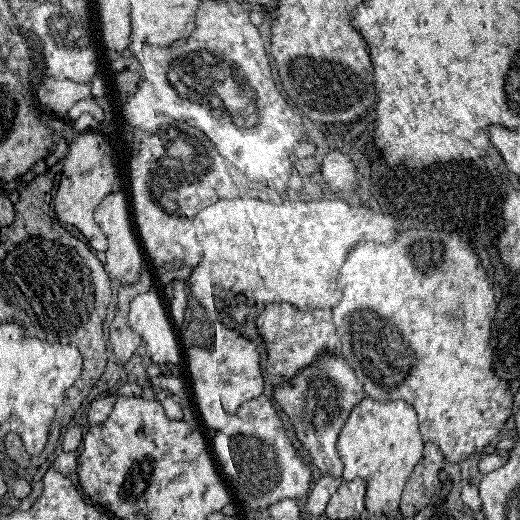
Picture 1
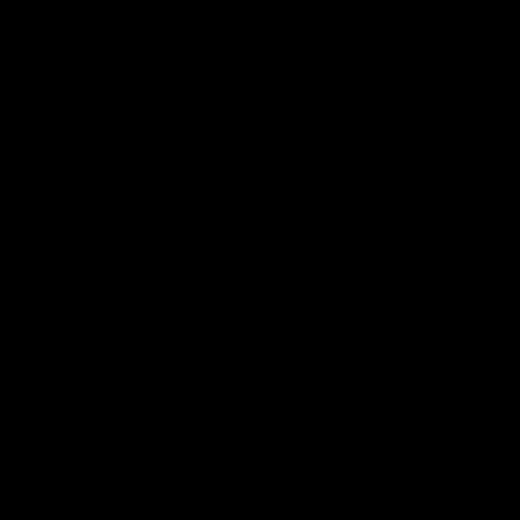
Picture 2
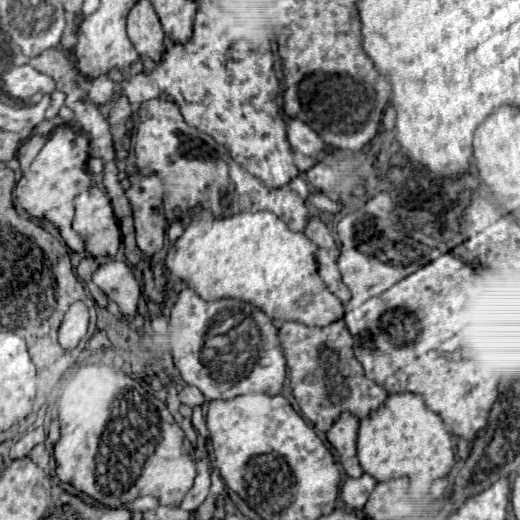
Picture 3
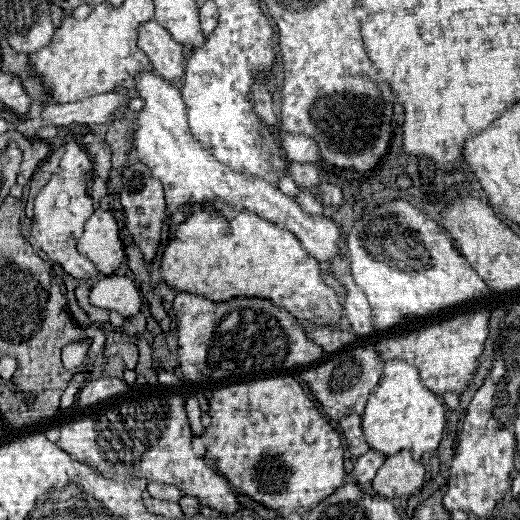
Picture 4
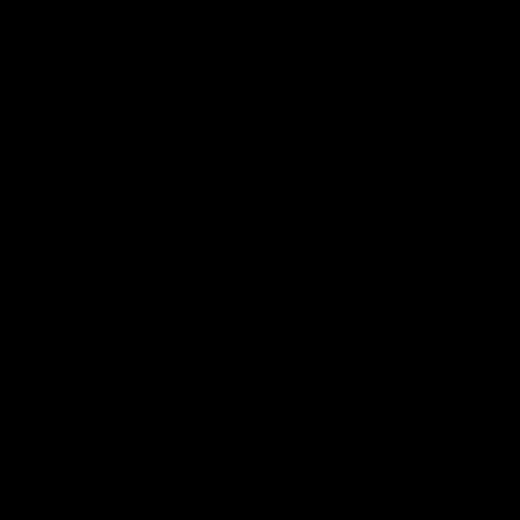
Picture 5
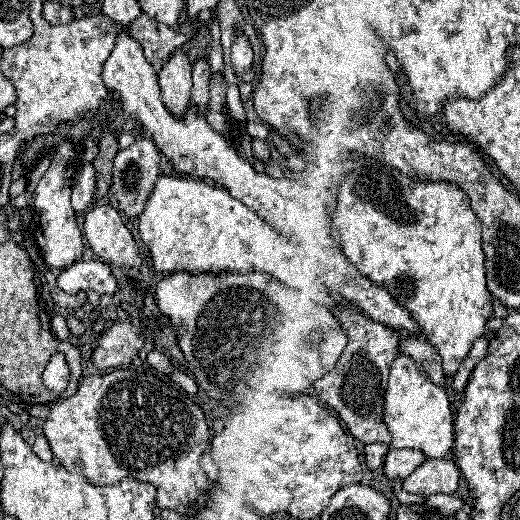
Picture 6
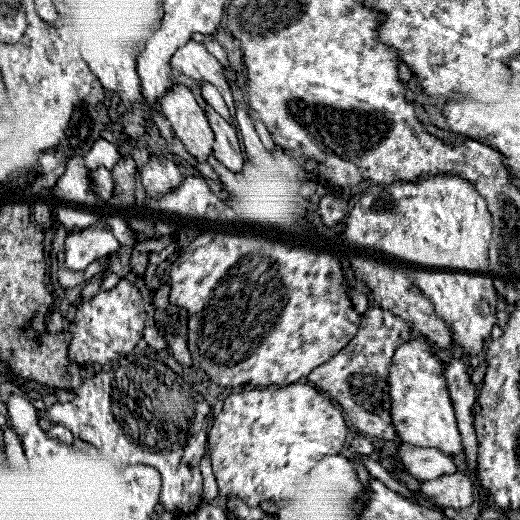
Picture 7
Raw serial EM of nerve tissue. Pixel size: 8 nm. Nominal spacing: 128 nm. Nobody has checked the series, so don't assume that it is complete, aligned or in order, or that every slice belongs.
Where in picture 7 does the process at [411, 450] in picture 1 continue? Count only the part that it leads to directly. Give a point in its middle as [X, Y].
[424, 419]

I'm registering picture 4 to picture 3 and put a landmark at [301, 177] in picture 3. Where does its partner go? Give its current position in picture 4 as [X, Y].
[307, 193]

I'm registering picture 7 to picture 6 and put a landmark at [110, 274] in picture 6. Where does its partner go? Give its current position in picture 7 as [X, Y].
[130, 250]

